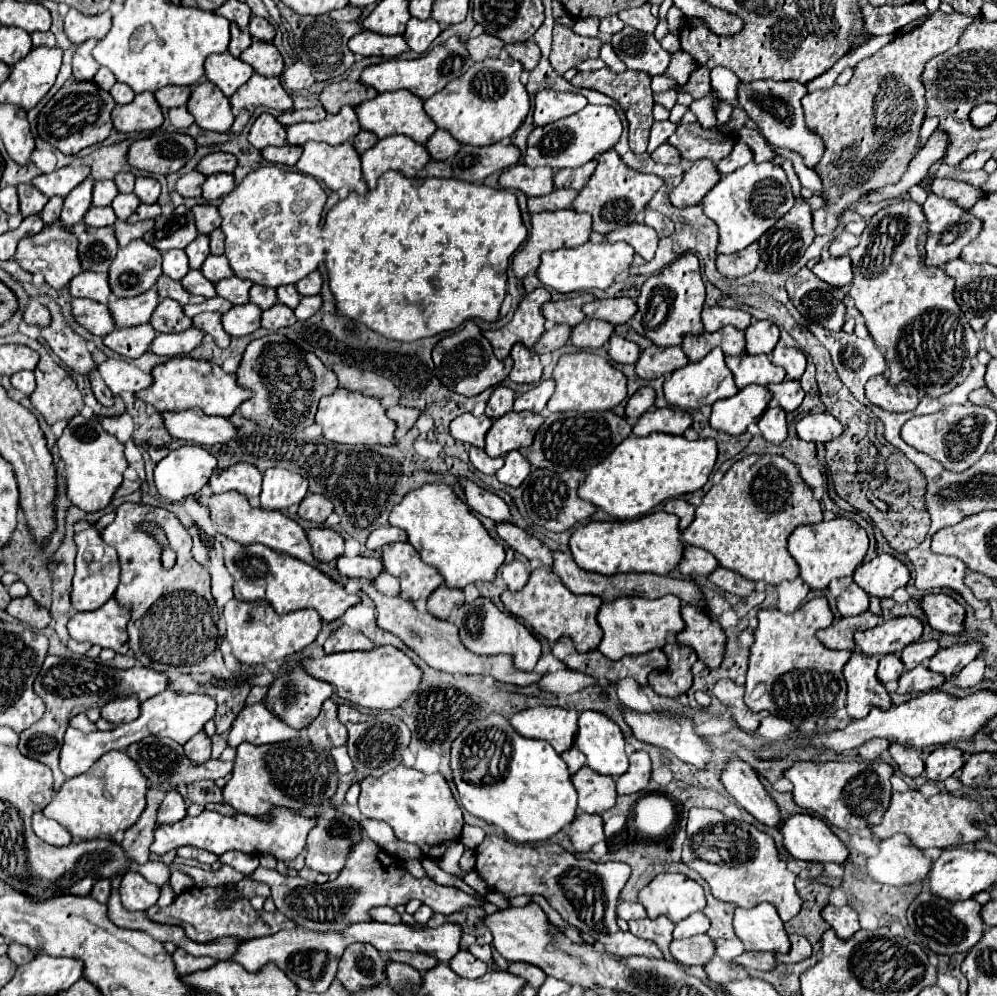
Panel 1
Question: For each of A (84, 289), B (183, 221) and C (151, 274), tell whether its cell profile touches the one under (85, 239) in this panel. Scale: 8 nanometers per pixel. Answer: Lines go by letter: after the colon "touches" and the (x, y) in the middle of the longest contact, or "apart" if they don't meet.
A: touches (95, 271)
B: apart
C: touches (113, 259)

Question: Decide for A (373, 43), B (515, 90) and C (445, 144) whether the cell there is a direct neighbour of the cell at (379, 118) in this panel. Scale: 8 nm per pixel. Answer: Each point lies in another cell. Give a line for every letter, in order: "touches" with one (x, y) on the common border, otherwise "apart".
A: apart
B: touches (429, 115)
C: touches (430, 137)

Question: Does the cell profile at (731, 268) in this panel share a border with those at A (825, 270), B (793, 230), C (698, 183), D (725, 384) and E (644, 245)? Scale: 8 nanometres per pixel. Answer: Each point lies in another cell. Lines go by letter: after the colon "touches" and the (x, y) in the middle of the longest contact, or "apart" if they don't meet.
A: apart
B: touches (759, 252)
C: apart
D: apart
E: apart

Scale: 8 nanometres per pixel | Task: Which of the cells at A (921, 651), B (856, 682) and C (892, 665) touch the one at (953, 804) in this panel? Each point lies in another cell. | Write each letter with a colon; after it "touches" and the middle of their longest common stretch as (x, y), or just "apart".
A: apart
B: apart
C: apart

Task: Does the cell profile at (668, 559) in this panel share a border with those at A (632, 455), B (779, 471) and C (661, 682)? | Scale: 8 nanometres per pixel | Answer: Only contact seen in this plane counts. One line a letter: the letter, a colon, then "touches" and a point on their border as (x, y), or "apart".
A: touches (633, 518)
B: touches (682, 556)
C: apart

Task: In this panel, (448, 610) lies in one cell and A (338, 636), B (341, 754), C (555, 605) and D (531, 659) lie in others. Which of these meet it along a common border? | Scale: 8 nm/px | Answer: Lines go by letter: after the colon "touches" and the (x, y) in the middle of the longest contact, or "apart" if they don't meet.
A: apart
B: apart
C: apart
D: touches (455, 611)

